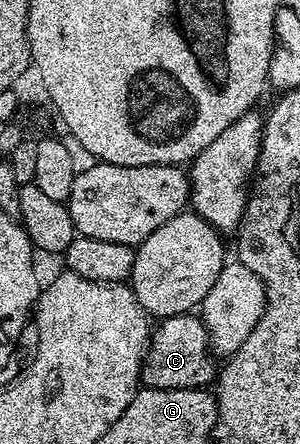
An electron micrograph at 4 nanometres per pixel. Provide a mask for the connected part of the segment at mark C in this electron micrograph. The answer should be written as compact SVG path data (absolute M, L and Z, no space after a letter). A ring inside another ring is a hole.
M198 314L158 320L147 345L141 379L146 386L157 389L203 389L216 382L217 359L211 349L211 336Z

